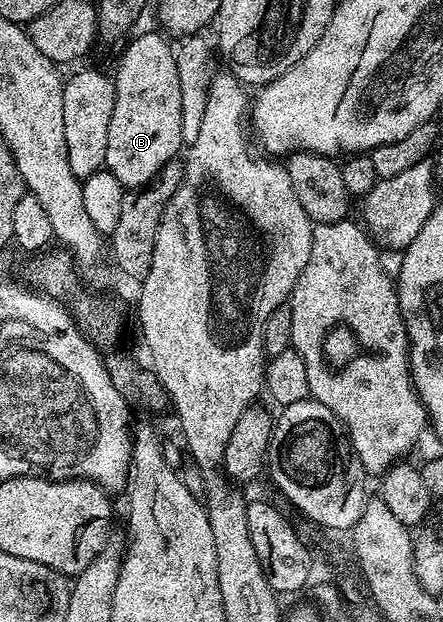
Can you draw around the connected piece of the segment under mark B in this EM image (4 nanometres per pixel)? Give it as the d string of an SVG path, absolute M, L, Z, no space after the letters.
M153 30L132 36L117 63L115 113L111 113L111 126L107 128L105 167L127 189L140 189L150 183L163 165L178 158L177 150L183 147L177 56L171 43L169 47L170 40L161 35Z

